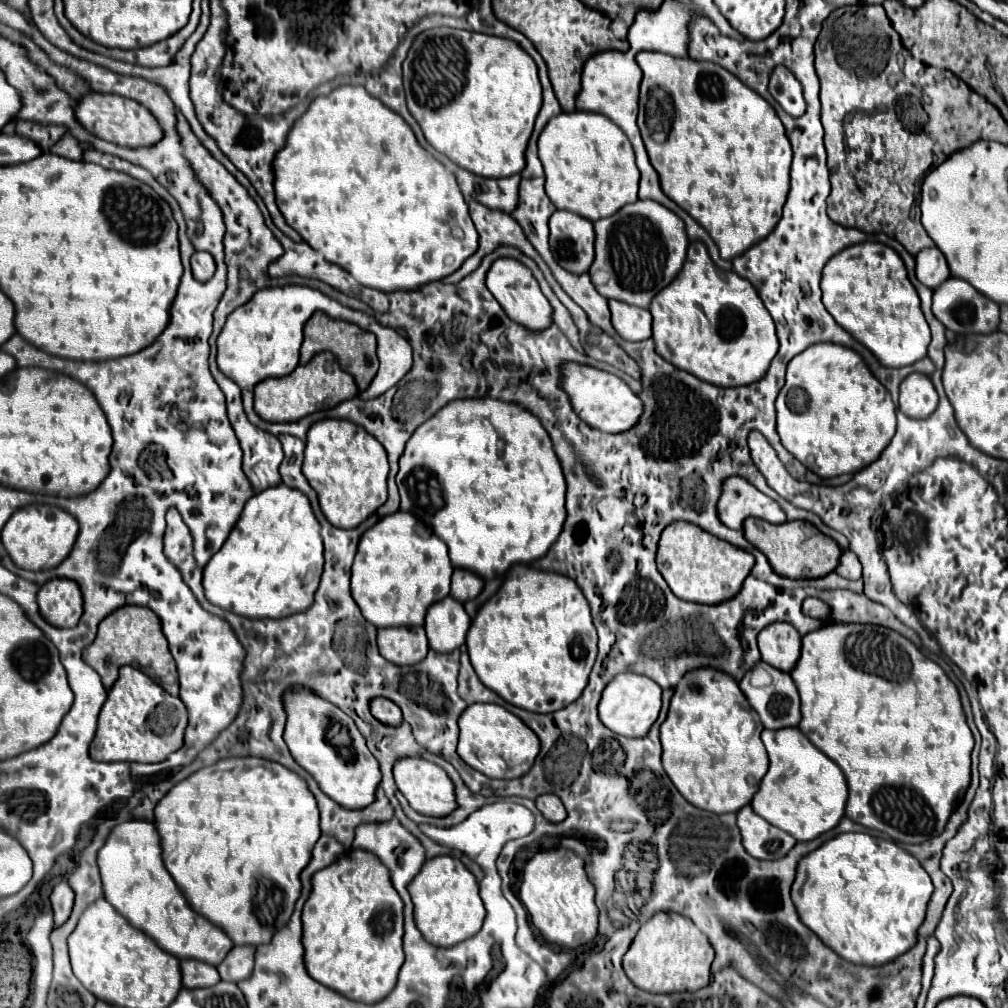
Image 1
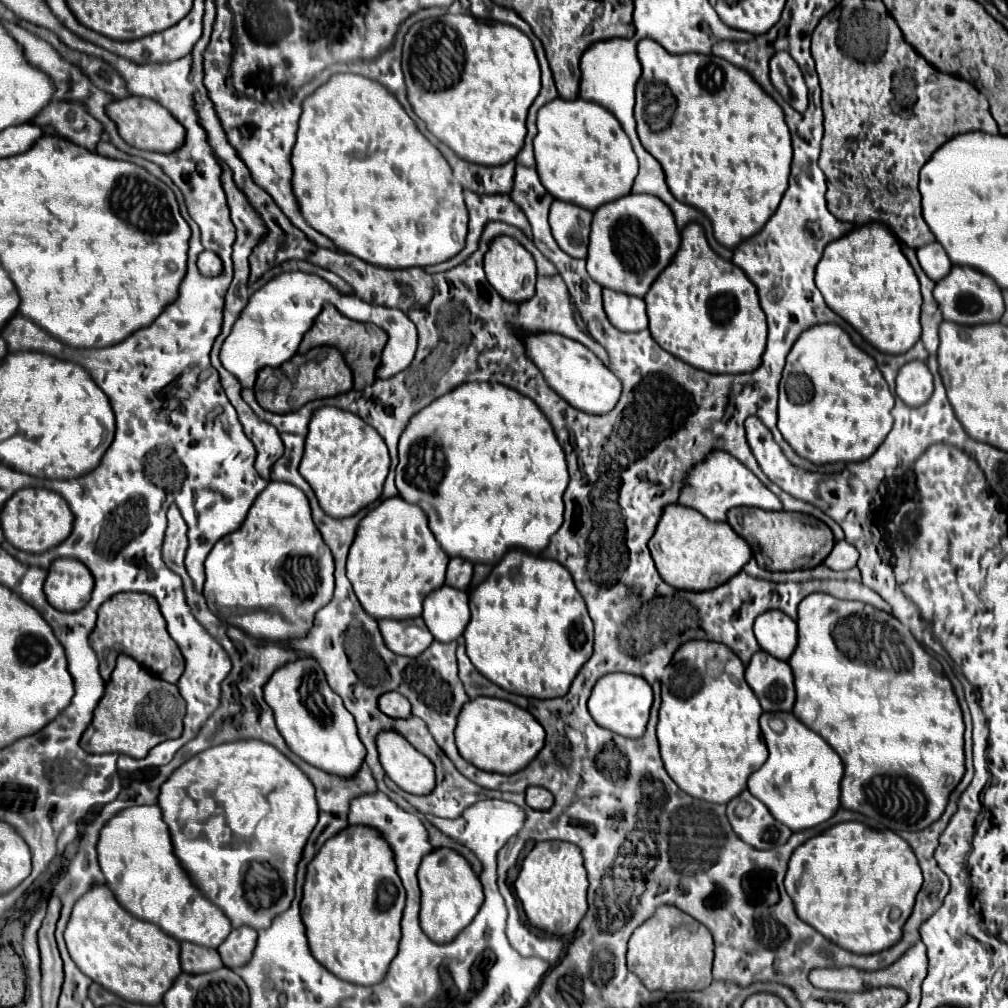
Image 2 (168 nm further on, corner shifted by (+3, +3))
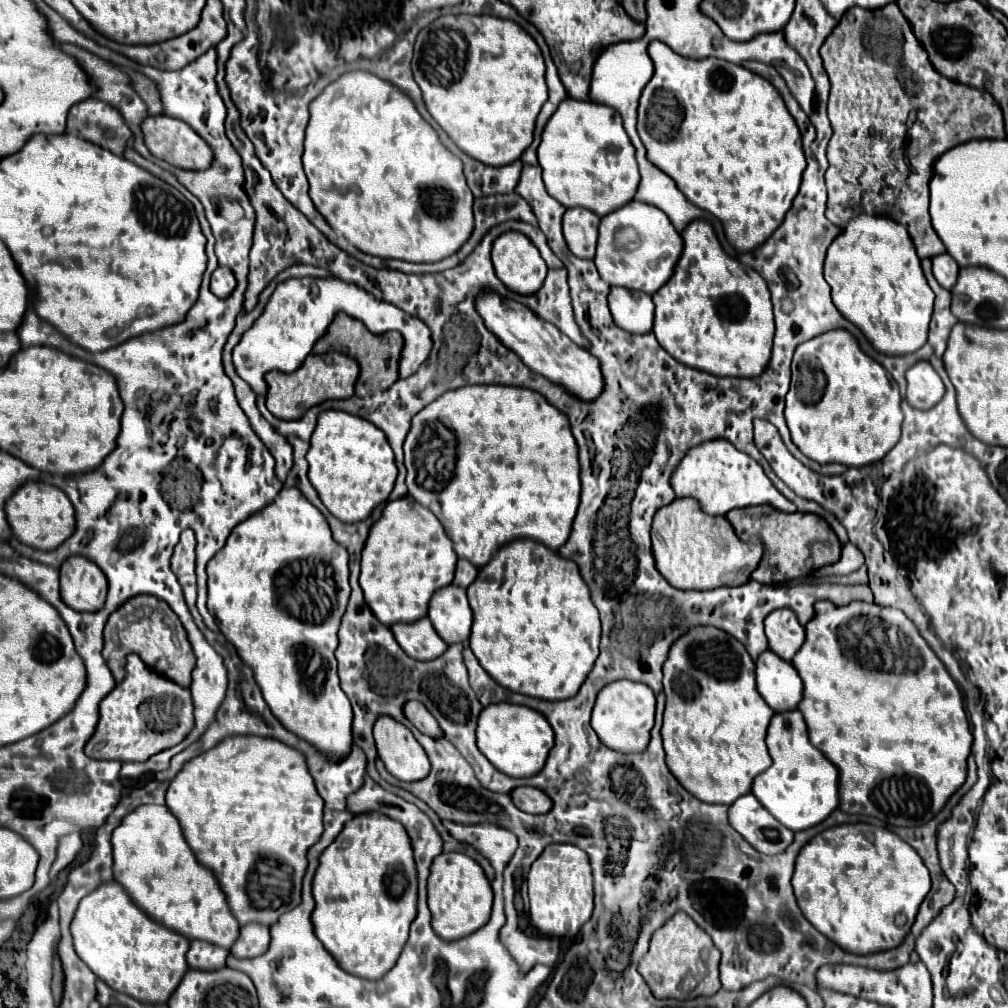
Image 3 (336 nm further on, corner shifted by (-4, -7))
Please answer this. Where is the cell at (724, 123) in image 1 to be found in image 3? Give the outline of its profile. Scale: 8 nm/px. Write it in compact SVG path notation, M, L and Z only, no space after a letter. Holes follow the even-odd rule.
M652 40L650 42L648 54L652 58L652 62L654 62L654 76L646 84L646 88L642 90L640 108L638 108L638 134L640 134L642 144L646 146L646 158L654 166L658 166L662 172L666 172L676 182L678 190L686 196L688 202L692 202L694 206L698 206L704 212L710 212L712 216L716 216L724 224L726 238L728 238L728 242L732 244L732 248L736 252L750 252L750 250L754 250L756 246L760 246L782 224L786 212L792 206L794 196L798 194L802 172L806 168L798 126L796 126L794 118L790 116L790 112L788 112L780 92L768 80L764 80L762 76L758 76L758 74L754 74L754 72L750 72L750 70L746 70L746 68L742 68L738 64L732 64L732 62L726 62L726 60L720 60L720 58L702 58L702 60L684 58L684 56L676 54L668 44L664 44L660 40Z

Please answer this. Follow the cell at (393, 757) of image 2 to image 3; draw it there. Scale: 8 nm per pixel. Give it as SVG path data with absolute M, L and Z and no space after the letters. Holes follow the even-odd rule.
M380 714L374 722L372 732L378 756L390 774L400 780L420 780L428 776L428 756L404 724L396 722L388 714Z

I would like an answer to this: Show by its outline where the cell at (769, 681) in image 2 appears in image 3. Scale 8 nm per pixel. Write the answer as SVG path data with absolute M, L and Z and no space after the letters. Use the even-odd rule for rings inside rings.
M764 650L756 665L756 686L774 712L796 710L802 698L802 680L796 668L772 650Z

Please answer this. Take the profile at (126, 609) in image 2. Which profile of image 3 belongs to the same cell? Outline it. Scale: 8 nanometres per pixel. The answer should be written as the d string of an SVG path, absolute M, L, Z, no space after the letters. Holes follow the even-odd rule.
M134 600L120 606L116 612L110 614L106 628L104 628L104 650L102 650L102 654L108 662L110 672L114 674L114 680L116 682L122 680L126 656L136 652L154 672L174 680L180 686L190 686L192 670L196 666L196 656L192 652L192 646L188 642L188 636L186 636L182 622L178 626L178 616L170 610L170 606L166 602L158 602L158 608L152 608L152 616L146 616L142 610L138 612L138 608L134 608L134 606L136 606ZM132 612L134 612L134 616L132 616ZM170 618L176 622L174 630L166 624L166 622L170 622ZM114 626L118 626L118 636L114 636ZM114 642L118 642L118 644L114 644Z

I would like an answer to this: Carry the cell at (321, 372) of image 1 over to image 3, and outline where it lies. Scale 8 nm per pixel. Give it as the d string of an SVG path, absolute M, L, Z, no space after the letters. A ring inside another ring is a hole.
M332 350L326 354L310 354L296 372L286 374L286 372L272 370L266 374L266 382L268 382L266 408L280 420L298 420L304 416L308 408L324 400L354 396L354 384L356 384L358 372L360 372L358 362L342 352ZM332 388L338 388L338 390L332 390Z

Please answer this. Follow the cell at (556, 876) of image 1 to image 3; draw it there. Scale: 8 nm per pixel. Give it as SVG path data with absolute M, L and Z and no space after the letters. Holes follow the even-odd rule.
M550 844L528 872L532 924L546 936L576 936L594 908L592 868L584 850L574 844Z

